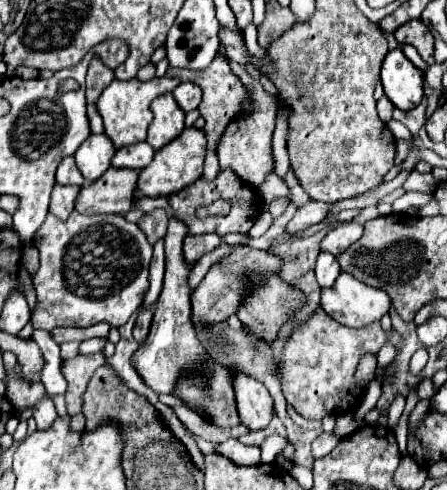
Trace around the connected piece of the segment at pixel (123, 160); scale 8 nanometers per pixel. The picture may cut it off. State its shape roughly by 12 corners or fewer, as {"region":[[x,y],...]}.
{"region":[[149,143],[121,147],[113,167],[141,171],[153,159]]}

